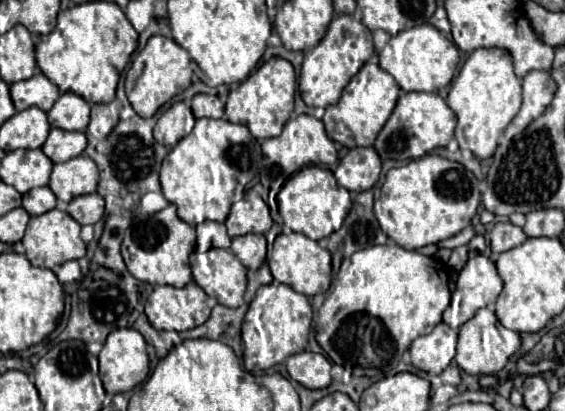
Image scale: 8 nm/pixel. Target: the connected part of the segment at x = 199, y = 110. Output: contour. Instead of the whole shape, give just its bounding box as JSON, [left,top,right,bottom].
[191,95,225,119]

